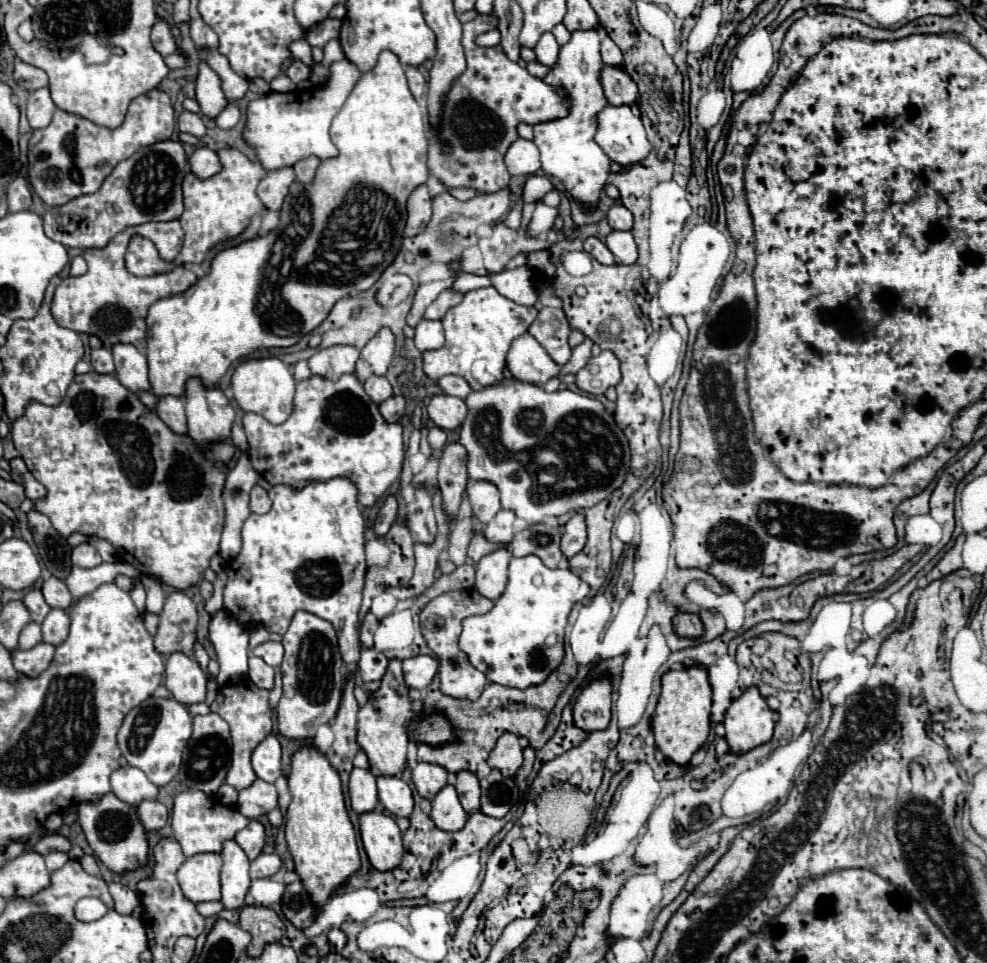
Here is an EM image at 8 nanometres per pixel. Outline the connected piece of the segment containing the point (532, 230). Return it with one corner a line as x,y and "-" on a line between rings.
539,201
539,203
535,205
535,213
533,213
533,219
531,219
531,225
529,225
527,235
529,235
529,237
537,237
541,231
551,229
555,217
557,217
557,209
547,207
543,201

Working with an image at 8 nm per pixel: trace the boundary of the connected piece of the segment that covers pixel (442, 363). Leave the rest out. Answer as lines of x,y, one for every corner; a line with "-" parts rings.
493,287
465,293
463,301
457,307
449,309
449,313
443,317
445,345
437,351
423,353
423,371
433,381
439,381
443,375
453,373
463,377
471,385
471,389
481,389
481,383
473,379
471,367
477,359
485,359
485,363
491,363
491,377
493,377
491,385
499,385
503,381
503,371
507,365
507,351
511,347
511,341
529,329
537,313
539,311
535,307
517,305
515,301
505,299

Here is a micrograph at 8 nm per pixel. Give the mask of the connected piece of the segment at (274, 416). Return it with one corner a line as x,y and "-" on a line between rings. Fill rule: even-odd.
249,359
243,361
231,379
231,389
235,395
235,401
243,411
257,413
265,417
269,423
279,425
283,423
289,413
293,411
293,393
295,393
295,379
291,373
291,367
283,363
281,359

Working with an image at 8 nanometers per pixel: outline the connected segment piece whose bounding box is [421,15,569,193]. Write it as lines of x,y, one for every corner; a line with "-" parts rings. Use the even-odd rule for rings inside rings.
477,15
473,21
463,25
463,47
465,47
465,57
467,57
467,71
453,83
445,107
443,107
443,123
439,126
437,133
431,129
428,120
428,112
422,109
425,117
425,127
427,127
427,165
429,171
441,179
447,187
473,187
481,193
495,193
503,187
509,185
509,173
503,163
503,155
507,147
519,137
517,135
517,125
529,123
541,123
541,121
551,121
567,115
569,101
561,99
549,85
545,85
541,79
533,77
527,73
525,67
519,63
513,63
505,57
505,51
501,47
477,47
475,37
479,33
495,29
497,19
493,15
-
441,141
449,141
453,151
449,155
441,153

